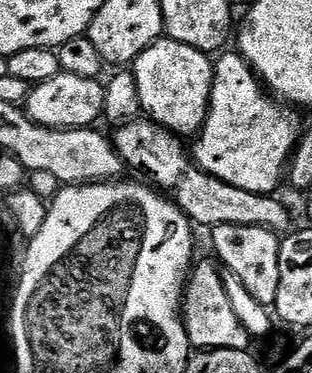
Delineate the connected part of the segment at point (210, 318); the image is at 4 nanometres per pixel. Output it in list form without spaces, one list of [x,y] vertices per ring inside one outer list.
[[[214,260],[203,261],[192,268],[183,290],[183,325],[187,329],[187,337],[196,350],[209,349],[245,349],[250,350],[253,338],[249,331],[241,325],[233,311],[233,303],[229,303],[229,295],[223,286],[223,274]]]

